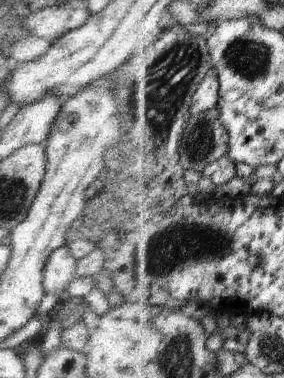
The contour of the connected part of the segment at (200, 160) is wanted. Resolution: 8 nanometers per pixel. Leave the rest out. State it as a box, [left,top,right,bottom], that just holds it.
[181,107,231,174]

